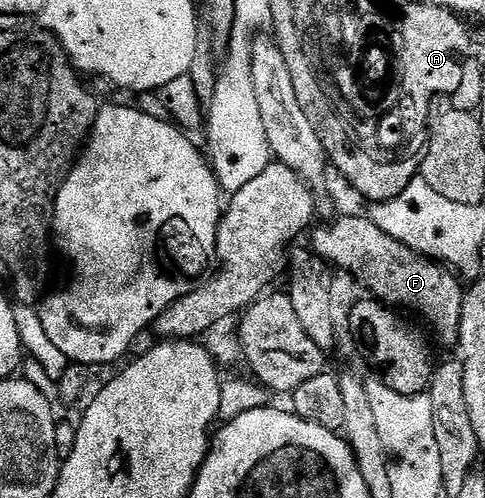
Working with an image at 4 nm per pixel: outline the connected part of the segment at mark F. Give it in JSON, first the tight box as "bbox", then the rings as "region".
{"bbox":[312,215,464,345],"region":[[[365,215],[342,216],[335,224],[316,228],[313,229],[312,248],[317,255],[329,258],[335,265],[343,264],[352,275],[366,280],[370,287],[369,295],[373,299],[380,300],[387,306],[411,308],[412,311],[419,312],[438,331],[438,336],[444,343],[457,345],[464,284],[447,265],[404,246]]]}

